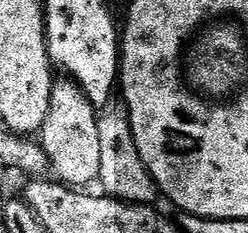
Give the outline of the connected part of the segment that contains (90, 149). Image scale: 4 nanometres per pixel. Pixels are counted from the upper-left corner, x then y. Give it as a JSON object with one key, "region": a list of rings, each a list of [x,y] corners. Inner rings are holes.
{"region":[[[60,80],[52,86],[50,111],[46,115],[46,123],[40,128],[38,139],[48,155],[51,172],[69,187],[84,187],[87,181],[95,182],[99,178],[102,167],[102,146],[98,135],[100,117],[97,106],[75,81]]]}

